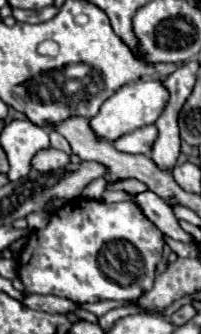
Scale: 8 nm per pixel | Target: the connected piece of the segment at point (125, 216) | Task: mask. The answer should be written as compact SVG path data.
M74 198L58 208L46 228L28 236L26 246L18 256L18 278L22 280L26 294L54 294L74 302L100 302L100 300L124 300L134 302L154 284L154 270L162 258L162 232L136 208L132 202L100 202L88 198Z

